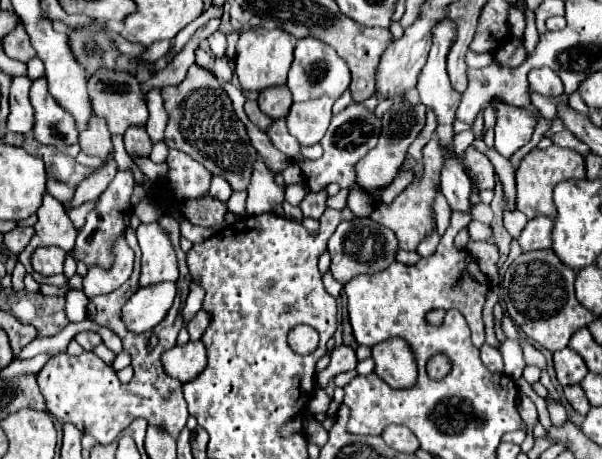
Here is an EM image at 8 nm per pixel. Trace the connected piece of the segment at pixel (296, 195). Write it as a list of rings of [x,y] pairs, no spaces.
[[[304,184],[286,186],[286,202],[290,202],[292,206],[298,206],[304,200],[306,194],[308,194],[308,188]]]

